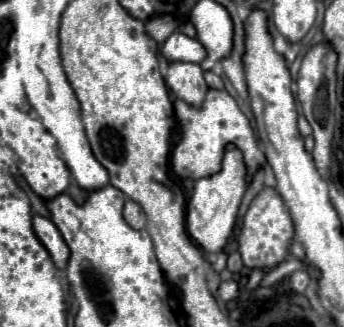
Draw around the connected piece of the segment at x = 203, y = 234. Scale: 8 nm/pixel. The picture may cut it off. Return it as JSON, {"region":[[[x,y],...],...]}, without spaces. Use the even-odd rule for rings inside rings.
{"region":[[[229,146],[223,158],[223,168],[221,172],[201,178],[194,182],[193,191],[187,204],[187,214],[185,214],[185,224],[189,236],[207,252],[221,252],[233,232],[237,210],[241,204],[241,198],[247,190],[247,170],[243,166],[243,156],[235,146]]]}

